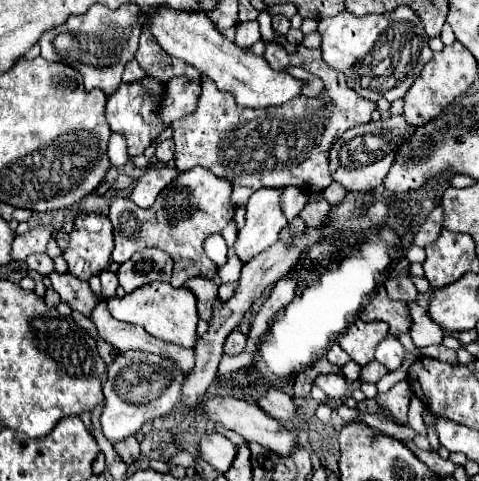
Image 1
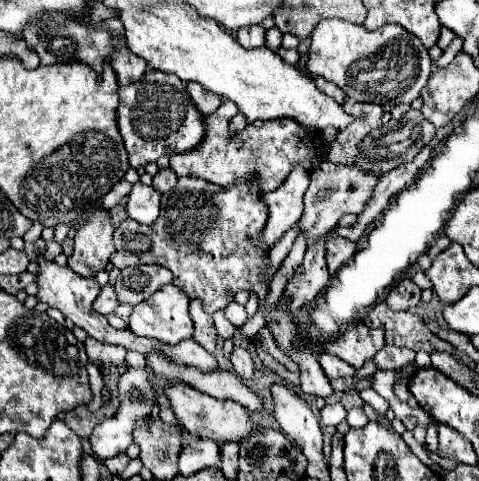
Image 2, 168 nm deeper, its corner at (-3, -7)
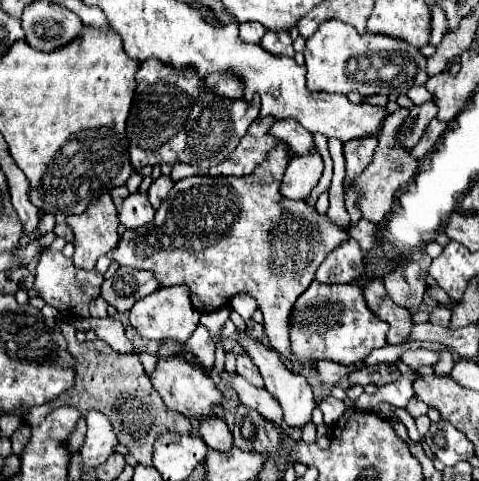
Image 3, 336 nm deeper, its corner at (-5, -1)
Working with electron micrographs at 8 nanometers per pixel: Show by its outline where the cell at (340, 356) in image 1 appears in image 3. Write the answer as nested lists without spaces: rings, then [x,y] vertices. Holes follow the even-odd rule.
[[[319,360],[317,362],[317,372],[323,382],[327,384],[337,384],[341,378],[345,378],[349,372],[353,372],[355,366],[345,366],[333,360]]]

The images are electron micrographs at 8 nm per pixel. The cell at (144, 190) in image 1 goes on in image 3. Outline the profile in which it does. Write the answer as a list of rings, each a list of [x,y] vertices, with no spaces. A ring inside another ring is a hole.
[[[133,192],[129,194],[123,204],[121,204],[121,210],[119,210],[119,220],[125,228],[131,228],[131,230],[137,230],[139,226],[151,222],[155,216],[155,210],[149,202],[149,196],[147,192]]]

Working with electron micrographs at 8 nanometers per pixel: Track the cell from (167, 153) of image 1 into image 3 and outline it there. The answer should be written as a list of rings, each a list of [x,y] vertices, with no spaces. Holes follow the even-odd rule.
[[[161,174],[161,176],[151,184],[151,188],[149,188],[149,202],[157,208],[171,188],[173,188],[173,180],[169,180],[169,176]]]

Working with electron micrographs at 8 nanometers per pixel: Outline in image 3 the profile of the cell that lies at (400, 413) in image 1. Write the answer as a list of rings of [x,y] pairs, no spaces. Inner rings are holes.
[[[413,396],[413,398],[409,400],[409,404],[407,404],[407,412],[409,412],[413,418],[419,418],[419,416],[427,414],[427,410],[429,410],[429,406],[427,406],[425,402],[421,402],[417,396]]]

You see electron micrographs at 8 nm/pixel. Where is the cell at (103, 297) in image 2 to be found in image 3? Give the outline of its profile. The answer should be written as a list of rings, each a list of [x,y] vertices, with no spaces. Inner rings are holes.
[[[97,296],[97,298],[91,302],[89,312],[91,312],[93,318],[103,318],[103,316],[107,316],[107,306],[109,306],[109,304],[105,304],[105,298]]]

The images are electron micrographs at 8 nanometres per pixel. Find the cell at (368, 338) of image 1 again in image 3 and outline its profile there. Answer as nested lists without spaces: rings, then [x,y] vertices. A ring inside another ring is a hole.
[[[317,280],[297,298],[293,306],[291,346],[297,358],[307,364],[309,360],[335,360],[341,364],[355,364],[367,358],[375,348],[387,344],[389,324],[377,320],[365,306],[363,292],[355,284],[321,284]]]

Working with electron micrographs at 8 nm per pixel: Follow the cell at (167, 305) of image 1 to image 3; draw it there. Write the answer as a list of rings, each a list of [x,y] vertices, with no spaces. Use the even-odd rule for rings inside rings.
[[[161,286],[157,288],[153,294],[145,296],[143,300],[139,300],[131,312],[129,312],[129,322],[131,326],[145,338],[149,340],[167,340],[167,338],[177,338],[181,342],[187,342],[189,336],[193,334],[195,326],[199,324],[199,310],[195,310],[191,306],[191,296],[189,296],[189,288],[183,286]]]

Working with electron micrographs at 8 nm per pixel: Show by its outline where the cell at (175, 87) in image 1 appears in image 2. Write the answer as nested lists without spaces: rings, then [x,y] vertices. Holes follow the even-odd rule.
[[[189,84],[189,94],[191,94],[191,100],[199,106],[199,110],[205,116],[209,116],[211,112],[215,112],[223,104],[221,96],[215,96],[213,92],[207,92],[201,84]]]

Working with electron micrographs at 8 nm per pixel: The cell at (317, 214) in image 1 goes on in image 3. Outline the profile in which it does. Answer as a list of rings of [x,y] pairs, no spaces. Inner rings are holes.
[[[349,238],[325,258],[317,270],[317,280],[321,284],[349,284],[363,270],[363,258],[365,254],[359,244]]]

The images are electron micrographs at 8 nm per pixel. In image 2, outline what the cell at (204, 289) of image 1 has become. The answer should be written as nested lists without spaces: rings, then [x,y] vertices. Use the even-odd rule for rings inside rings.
[[[193,300],[193,302],[191,302],[189,314],[191,314],[191,320],[193,320],[193,324],[195,324],[193,338],[197,340],[197,344],[201,344],[207,352],[213,354],[215,344],[217,344],[217,330],[215,330],[215,326],[213,326],[213,318],[203,312],[203,306],[201,306],[199,300]]]

